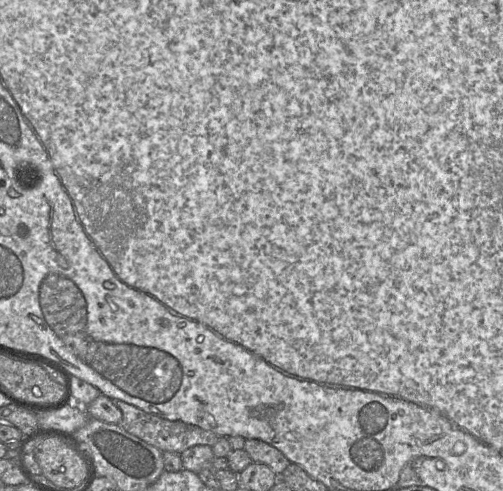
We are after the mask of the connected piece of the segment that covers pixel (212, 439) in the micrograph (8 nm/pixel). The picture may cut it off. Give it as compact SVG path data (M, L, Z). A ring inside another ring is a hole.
M113 400L122 412L120 426L128 433L153 445L162 452L181 454L195 445L213 446L219 436L197 425L180 420L169 420L121 400Z

